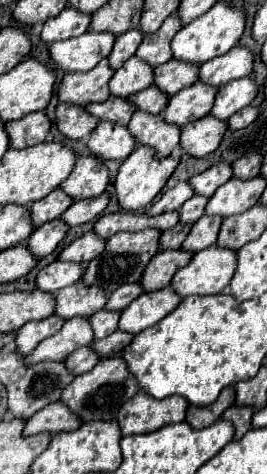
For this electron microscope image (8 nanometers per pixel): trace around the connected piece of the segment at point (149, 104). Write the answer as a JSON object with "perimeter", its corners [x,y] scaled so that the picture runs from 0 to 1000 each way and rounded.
{"perimeter":[[[562,181],[562,186],[547,186],[547,190],[532,190],[532,194],[502,198],[502,203],[487,203],[479,211],[517,232],[554,236],[554,241],[599,241],[622,228],[622,215],[629,215],[622,198],[607,198],[584,181]]]}

